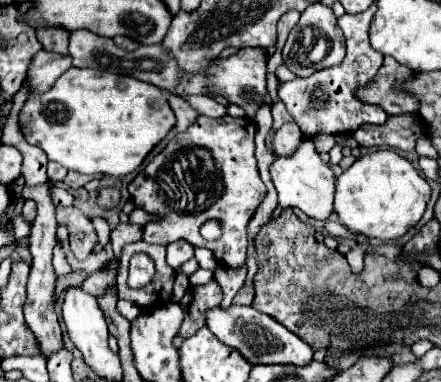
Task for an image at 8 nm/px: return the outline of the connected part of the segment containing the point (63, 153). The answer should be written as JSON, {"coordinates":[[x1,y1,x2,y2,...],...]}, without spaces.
{"coordinates":[[72,66,56,80,50,90,32,92,26,98,18,114,18,122,22,132,30,136,28,144,40,146,48,160,80,174,124,176,142,164,144,156,168,134,176,118,168,106,168,100,164,100,164,92,158,86,150,86,148,82,140,82,132,76,116,76,106,70]]}

